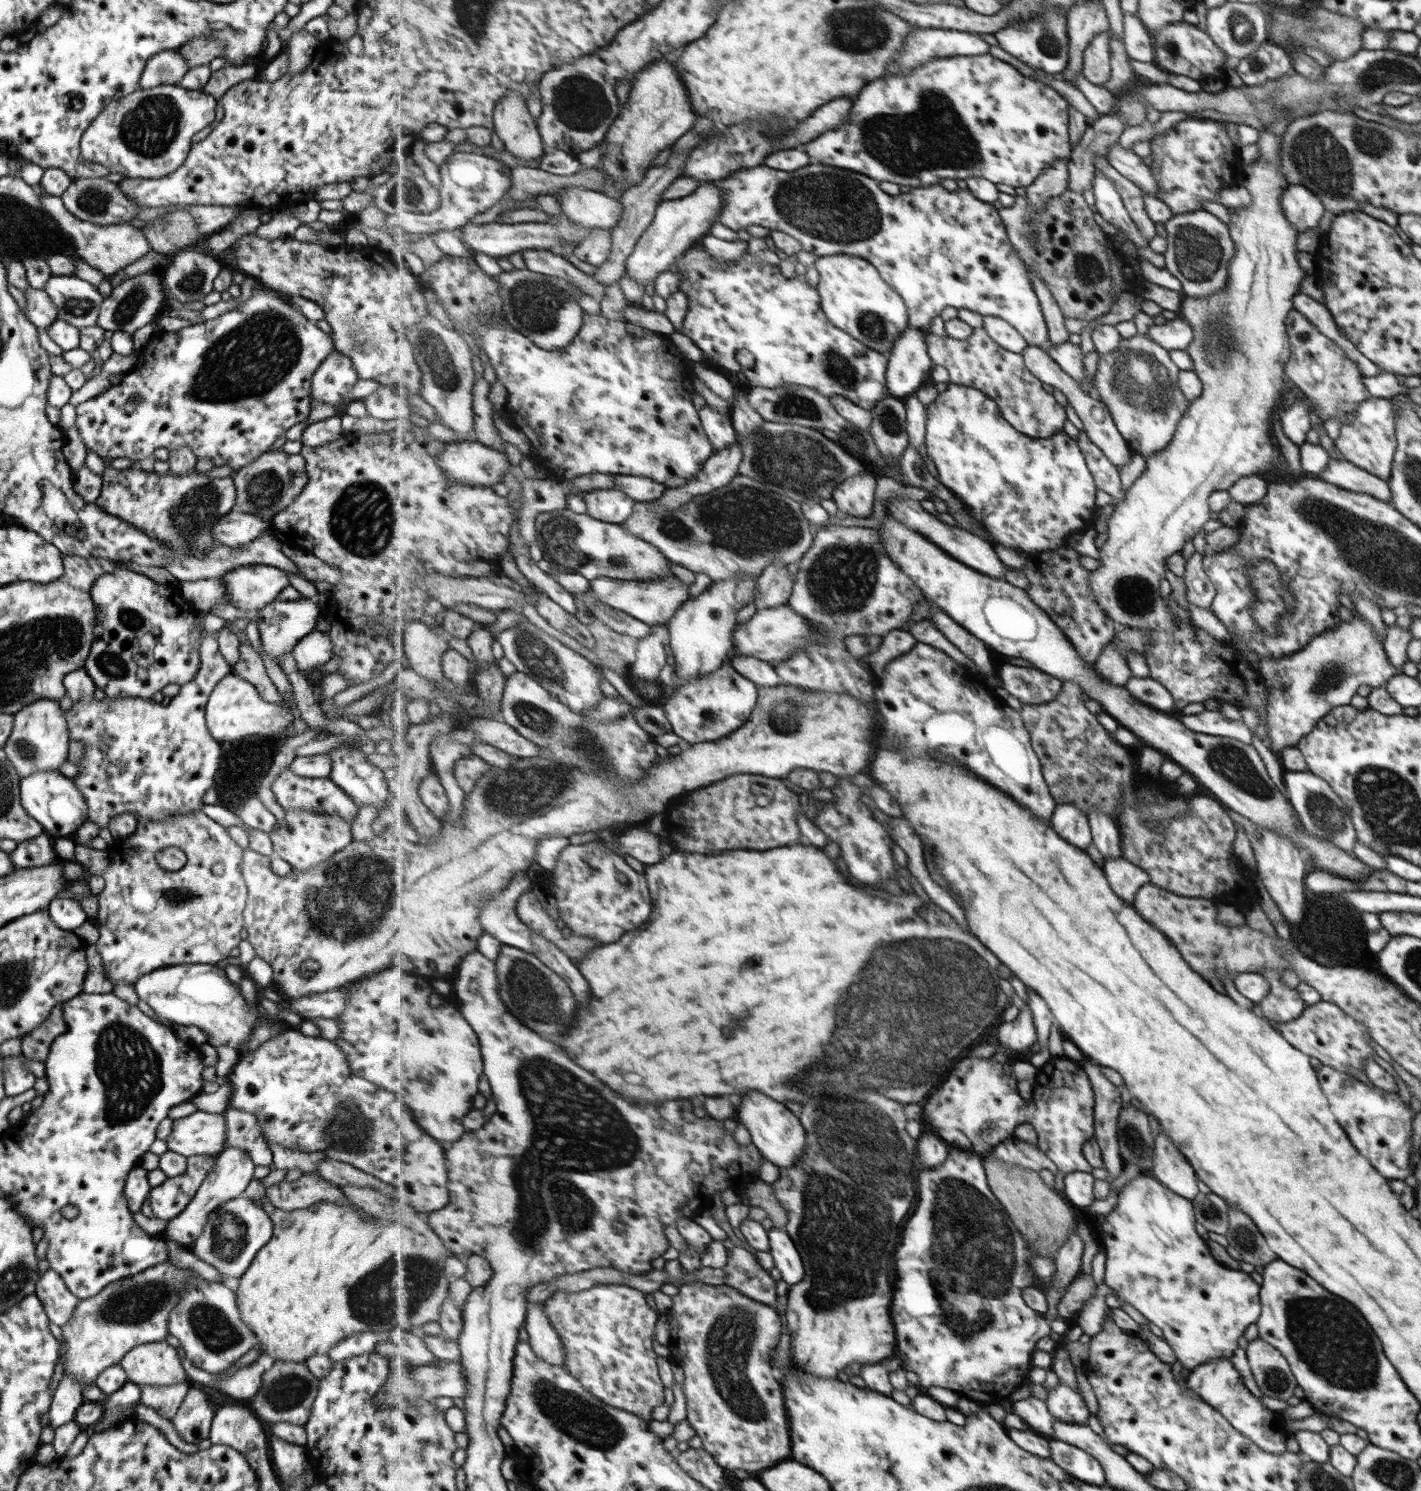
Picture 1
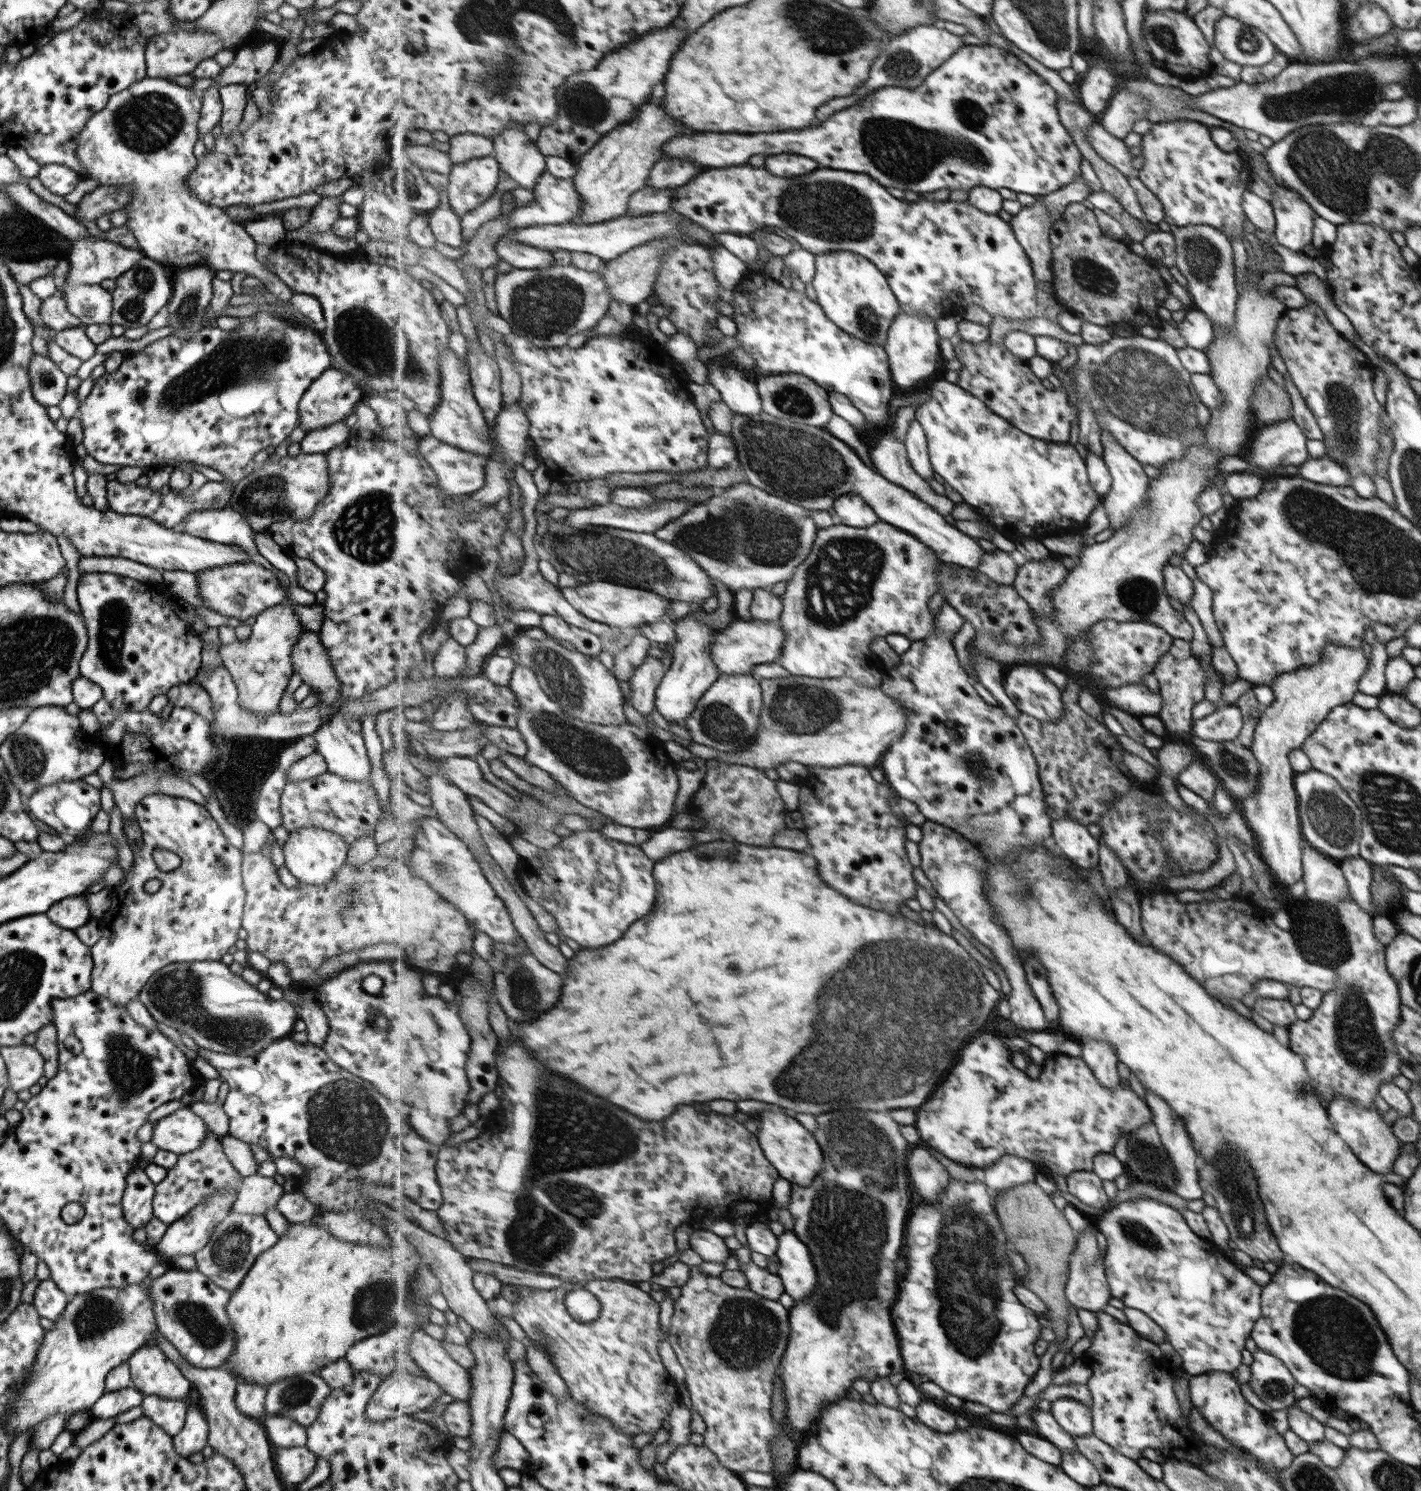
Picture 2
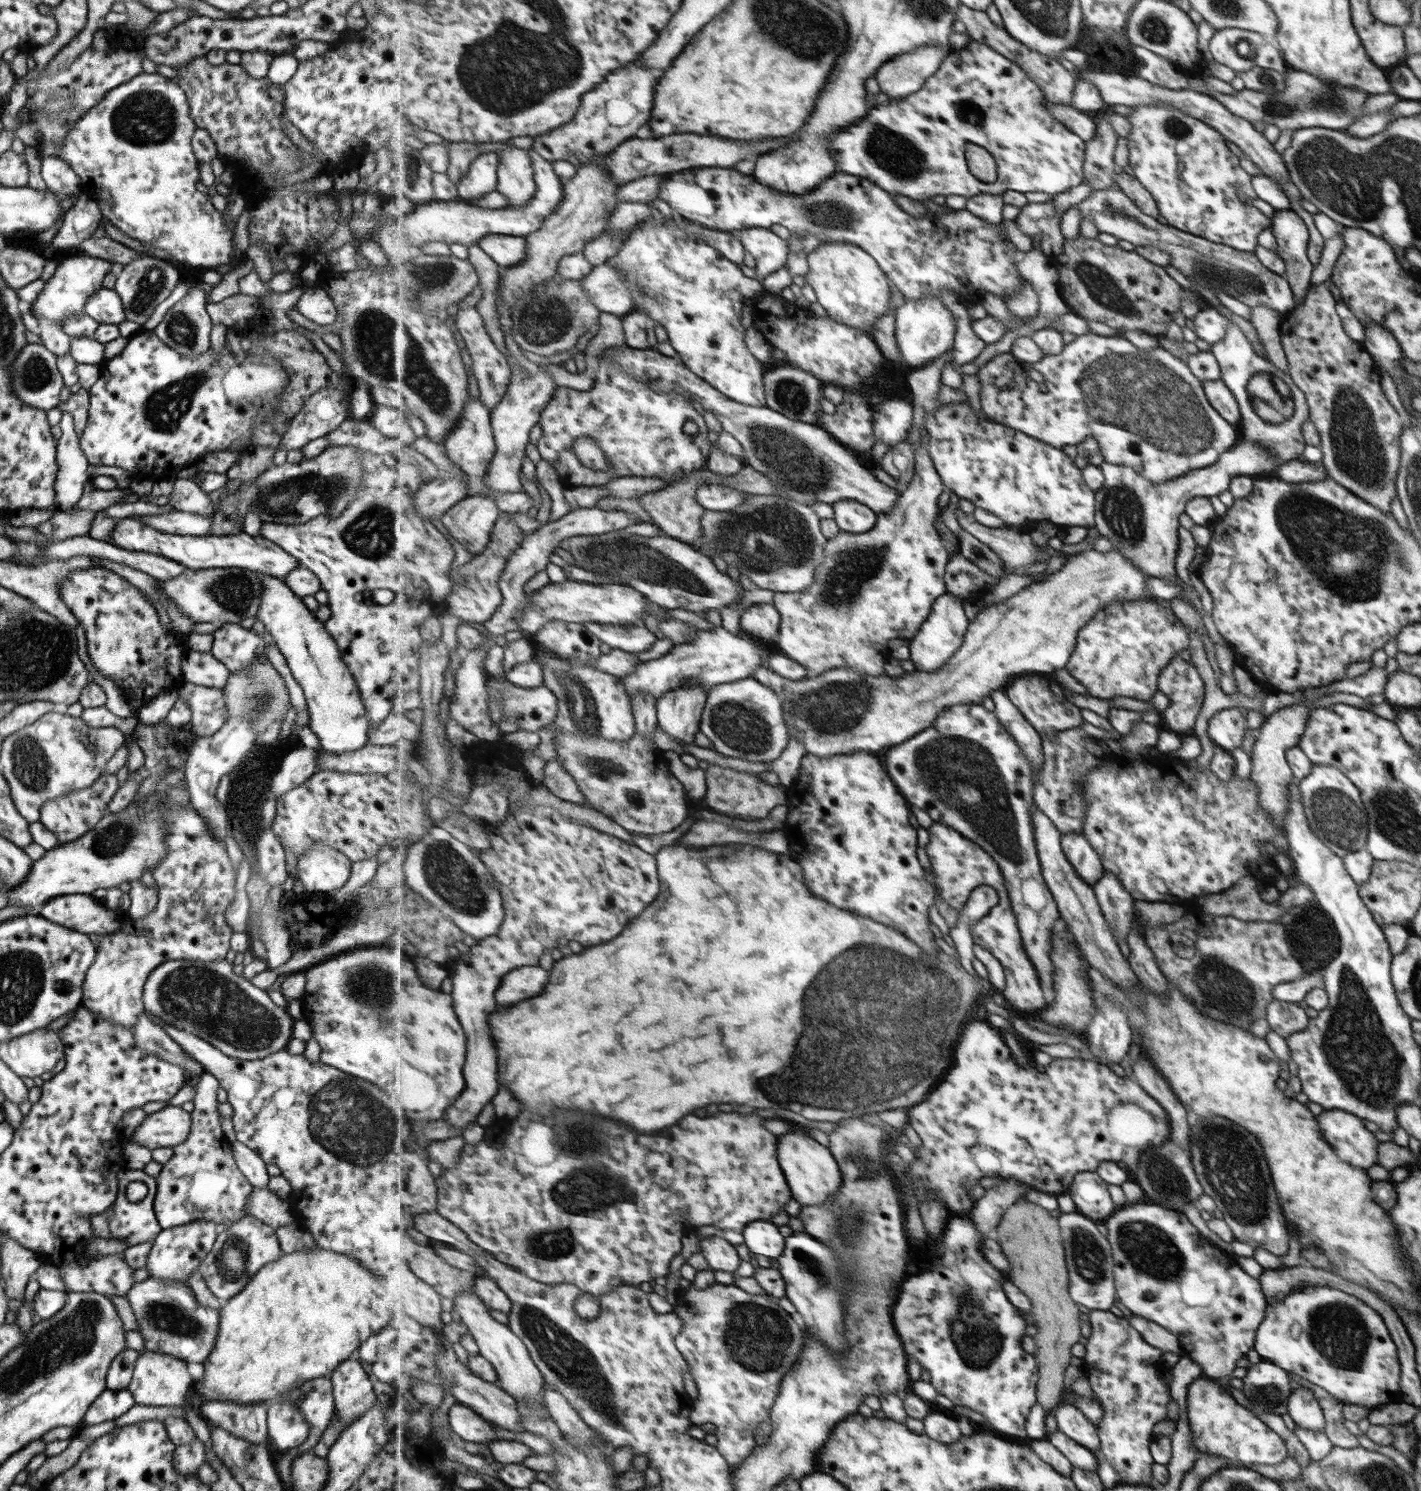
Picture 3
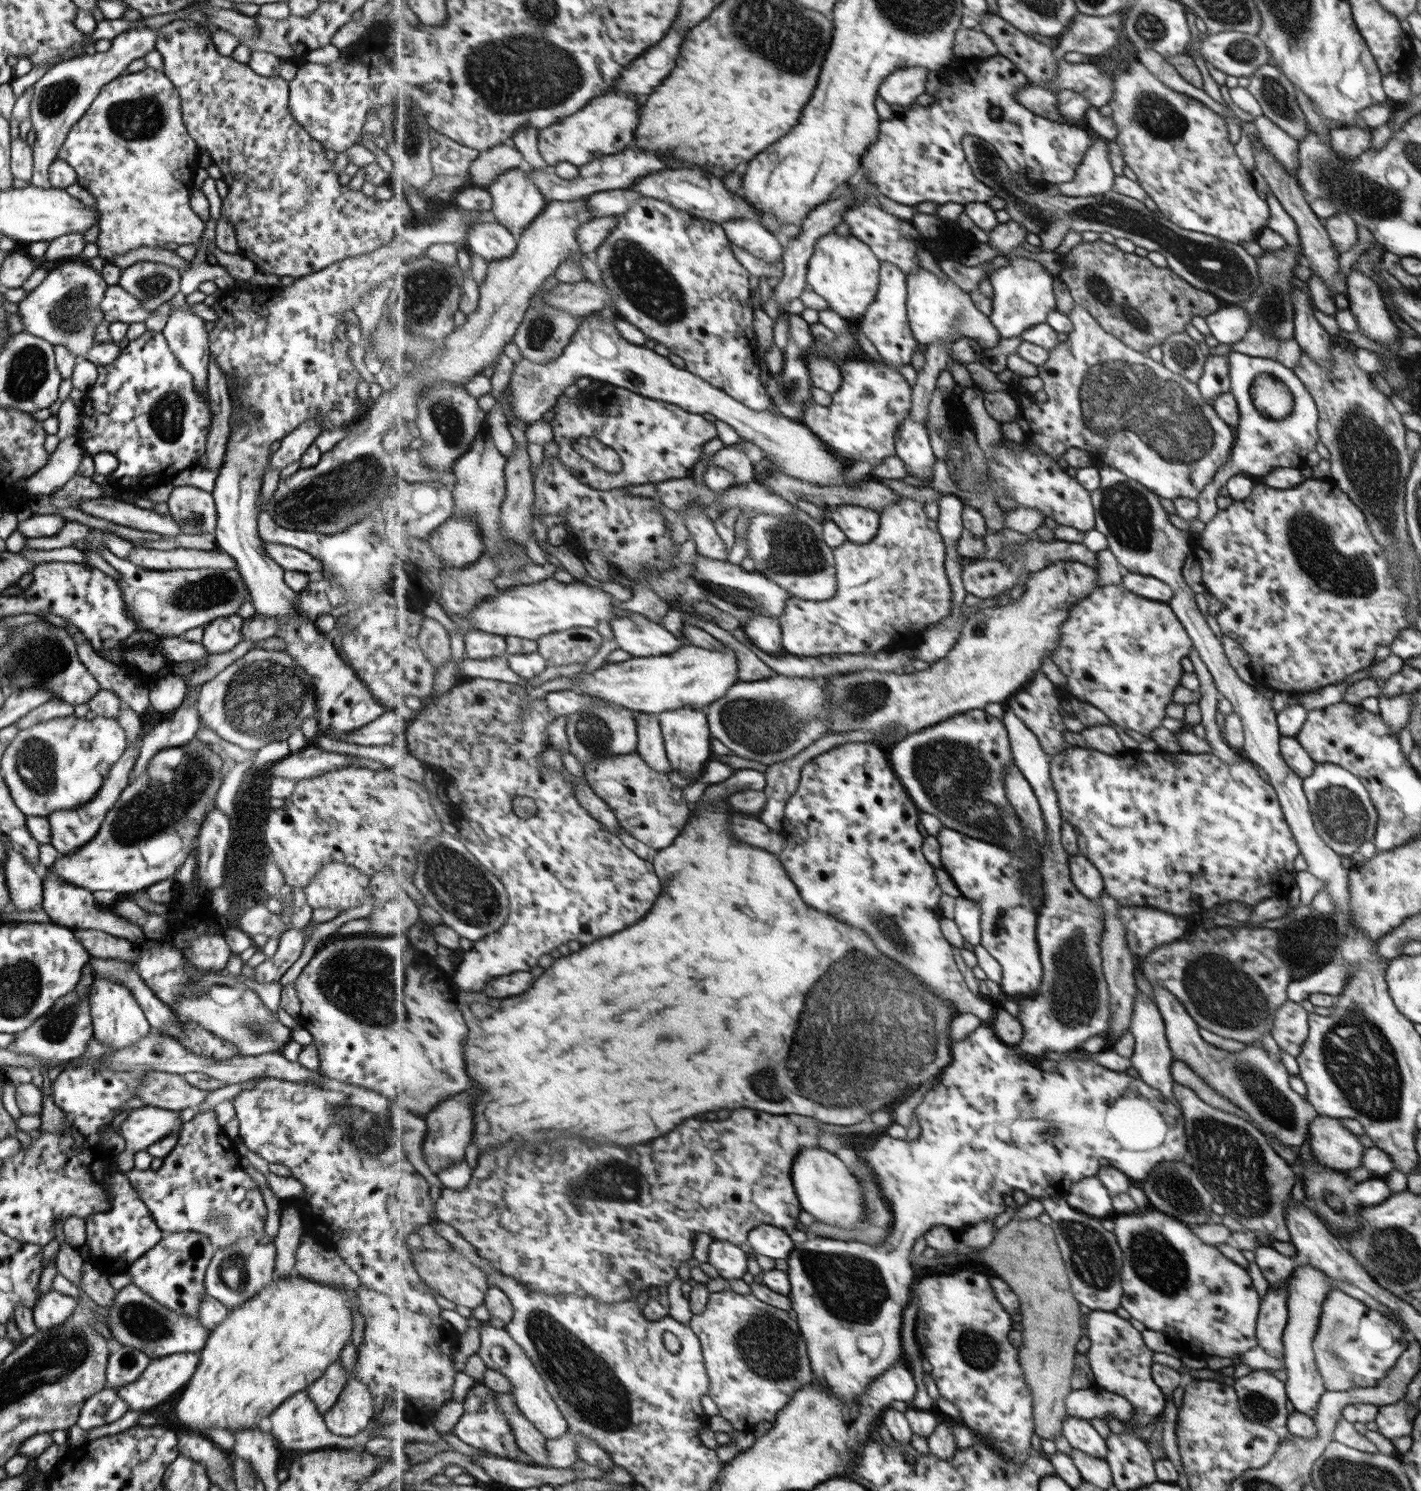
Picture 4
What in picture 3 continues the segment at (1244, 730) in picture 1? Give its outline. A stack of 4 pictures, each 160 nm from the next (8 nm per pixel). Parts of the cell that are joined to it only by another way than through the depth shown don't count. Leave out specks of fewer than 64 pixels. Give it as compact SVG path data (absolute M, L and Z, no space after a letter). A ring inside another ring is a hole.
M1235 707L1219 710L1208 720L1208 737L1211 742L1229 752L1241 745L1245 730L1244 720Z

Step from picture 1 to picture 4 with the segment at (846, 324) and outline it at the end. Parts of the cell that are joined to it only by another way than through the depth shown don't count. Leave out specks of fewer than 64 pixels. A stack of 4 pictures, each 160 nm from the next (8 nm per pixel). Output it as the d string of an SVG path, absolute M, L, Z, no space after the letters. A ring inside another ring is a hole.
M833 231L824 234L815 245L815 252L808 264L808 284L824 298L829 308L850 323L860 323L878 295L882 263L870 244L851 234L841 236Z

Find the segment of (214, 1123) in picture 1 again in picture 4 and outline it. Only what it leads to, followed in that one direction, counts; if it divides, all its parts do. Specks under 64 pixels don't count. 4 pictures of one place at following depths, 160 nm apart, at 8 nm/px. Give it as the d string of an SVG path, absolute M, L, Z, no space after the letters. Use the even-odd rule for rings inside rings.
M145 1105L131 1109L118 1126L119 1135L125 1140L125 1150L115 1160L119 1172L133 1167L132 1156L138 1151L145 1151L169 1134L179 1134L182 1123L178 1111Z

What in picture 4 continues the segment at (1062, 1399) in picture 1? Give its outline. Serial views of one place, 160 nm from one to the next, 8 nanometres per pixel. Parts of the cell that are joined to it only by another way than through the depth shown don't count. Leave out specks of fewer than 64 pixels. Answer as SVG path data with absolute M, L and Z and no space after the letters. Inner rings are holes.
M1067 1415L1062 1423L1061 1435L1071 1448L1105 1460L1108 1451L1105 1438L1099 1436L1090 1421Z

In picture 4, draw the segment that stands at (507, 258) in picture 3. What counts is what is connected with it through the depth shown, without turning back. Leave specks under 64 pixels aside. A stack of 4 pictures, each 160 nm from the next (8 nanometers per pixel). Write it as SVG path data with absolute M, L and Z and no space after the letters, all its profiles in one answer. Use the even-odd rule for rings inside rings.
M482 222L471 225L466 247L491 262L513 256L518 240L501 223Z

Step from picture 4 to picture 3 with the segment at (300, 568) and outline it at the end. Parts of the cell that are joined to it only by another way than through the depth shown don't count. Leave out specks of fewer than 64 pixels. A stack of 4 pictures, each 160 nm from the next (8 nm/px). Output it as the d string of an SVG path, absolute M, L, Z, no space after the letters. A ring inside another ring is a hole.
M124 517L114 522L109 543L115 548L129 550L129 552L149 552L149 554L161 554L163 558L175 560L181 566L189 570L201 570L203 568L243 568L258 575L269 575L283 578L289 571L299 566L297 560L283 552L275 543L259 536L249 536L243 531L226 536L178 536L165 534L145 526L132 517Z

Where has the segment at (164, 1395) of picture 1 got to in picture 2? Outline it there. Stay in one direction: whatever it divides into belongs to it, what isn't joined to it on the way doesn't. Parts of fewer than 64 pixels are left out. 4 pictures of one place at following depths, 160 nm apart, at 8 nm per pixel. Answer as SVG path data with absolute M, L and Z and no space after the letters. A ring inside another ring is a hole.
M147 1394L142 1398L140 1407L142 1416L147 1417L169 1436L175 1436L184 1425L186 1405L182 1400L167 1400Z

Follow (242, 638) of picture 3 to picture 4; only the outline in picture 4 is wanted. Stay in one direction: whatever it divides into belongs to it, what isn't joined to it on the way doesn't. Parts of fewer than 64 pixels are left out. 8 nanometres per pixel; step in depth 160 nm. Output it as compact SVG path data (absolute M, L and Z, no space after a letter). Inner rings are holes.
M237 614L214 618L204 625L201 643L208 650L208 654L227 652L241 642L241 625L242 618Z

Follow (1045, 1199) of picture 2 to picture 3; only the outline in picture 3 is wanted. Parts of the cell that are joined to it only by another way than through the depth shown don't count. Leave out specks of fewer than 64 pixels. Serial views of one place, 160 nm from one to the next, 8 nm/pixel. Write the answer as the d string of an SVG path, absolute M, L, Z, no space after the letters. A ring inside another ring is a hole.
M1019 1200L1008 1208L1009 1212L1001 1220L1001 1236L1013 1238L1011 1242L1001 1242L1005 1248L1025 1250L1003 1250L1010 1262L1009 1276L1013 1282L1029 1296L1033 1302L1032 1313L1035 1314L1037 1333L1033 1336L1038 1349L1034 1353L1038 1359L1040 1377L1038 1380L1038 1403L1046 1411L1055 1411L1063 1394L1063 1372L1069 1364L1069 1348L1079 1340L1079 1310L1067 1298L1067 1273L1063 1266L1063 1248L1059 1238L1059 1220L1037 1204Z

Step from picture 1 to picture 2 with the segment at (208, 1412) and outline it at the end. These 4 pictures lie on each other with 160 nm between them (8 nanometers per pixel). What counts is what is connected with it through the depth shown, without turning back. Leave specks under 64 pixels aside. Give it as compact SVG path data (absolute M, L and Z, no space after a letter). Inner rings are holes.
M190 1405L184 1416L184 1425L175 1436L172 1436L172 1447L179 1456L186 1458L199 1452L206 1444L208 1433L207 1421L200 1407Z

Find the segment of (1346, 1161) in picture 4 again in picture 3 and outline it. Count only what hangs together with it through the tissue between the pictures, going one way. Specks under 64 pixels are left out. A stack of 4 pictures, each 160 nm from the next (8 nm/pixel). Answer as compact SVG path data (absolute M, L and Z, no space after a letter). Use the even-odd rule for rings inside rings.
M1337 1109L1322 1110L1318 1115L1319 1128L1323 1128L1323 1136L1327 1136L1327 1144L1335 1148L1339 1160L1365 1170L1377 1164L1379 1141L1363 1127L1361 1118Z

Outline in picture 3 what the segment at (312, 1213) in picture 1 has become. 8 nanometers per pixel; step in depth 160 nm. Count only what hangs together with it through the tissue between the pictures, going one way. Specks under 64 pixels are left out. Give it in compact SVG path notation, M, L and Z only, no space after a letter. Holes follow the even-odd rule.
M320 1246L312 1248L302 1248L293 1252L281 1253L277 1260L264 1264L247 1281L245 1287L237 1294L234 1294L229 1300L226 1300L218 1309L218 1329L213 1343L213 1348L209 1351L209 1356L202 1362L202 1375L200 1379L194 1380L191 1390L197 1392L197 1396L202 1402L209 1400L228 1400L237 1405L258 1404L258 1402L270 1403L278 1400L281 1395L299 1386L302 1382L313 1380L314 1378L329 1376L332 1370L341 1362L347 1359L347 1356L357 1347L368 1349L368 1343L372 1336L380 1331L390 1320L394 1319L391 1313L377 1314L383 1312L381 1306L381 1288L377 1288L377 1276L371 1274L362 1264L359 1264L354 1258L325 1250Z

